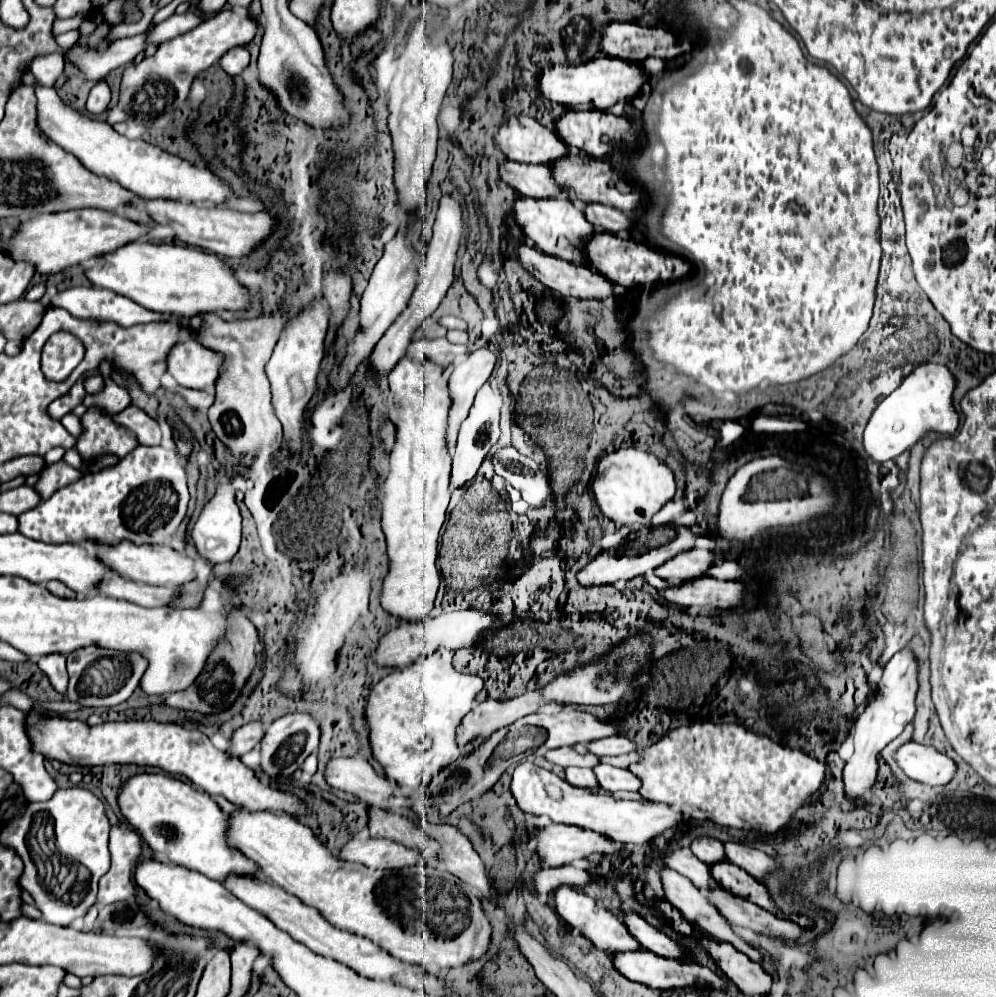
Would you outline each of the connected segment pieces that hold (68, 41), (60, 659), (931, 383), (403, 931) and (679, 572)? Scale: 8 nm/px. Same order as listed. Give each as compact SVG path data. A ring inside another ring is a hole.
M75 29L57 36L56 42L60 47L63 47L63 49L67 49L71 47L71 45L74 45L79 39L80 33L78 29Z
M43 655L39 661L39 669L49 677L51 685L59 691L59 693L65 693L67 691L67 671L65 671L65 655Z
M923 363L915 367L903 379L903 383L875 407L863 433L863 447L867 457L875 463L897 459L903 451L915 445L915 441L919 441L927 431L953 435L959 427L959 413L953 409L951 403L953 389L955 379L947 367L933 363Z
M237 807L227 817L227 845L243 851L243 855L257 865L261 875L267 875L271 883L279 883L279 887L283 887L287 893L297 895L303 903L315 907L331 925L373 941L395 959L421 965L427 971L437 971L471 963L483 957L483 953L487 951L491 927L481 911L479 897L471 889L467 889L465 883L461 883L455 875L439 871L439 867L423 865L419 861L413 867L377 871L359 863L343 863L327 851L327 847L311 833L309 827L305 827L291 815L273 811L251 813L243 807ZM455 927L463 927L463 931L455 935Z
M703 537L701 545L683 551L655 569L655 575L669 583L683 583L683 579L703 577L713 565L713 541Z

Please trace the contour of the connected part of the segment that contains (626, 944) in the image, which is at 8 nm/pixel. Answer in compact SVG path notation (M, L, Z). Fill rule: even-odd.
M561 885L553 897L553 909L567 925L579 929L585 939L589 939L595 947L599 947L603 951L627 951L631 947L639 947L639 943L635 943L635 939L631 939L631 933L627 931L627 927L623 927L623 923L619 923L619 917L613 911L601 907L595 899L591 899L577 887Z

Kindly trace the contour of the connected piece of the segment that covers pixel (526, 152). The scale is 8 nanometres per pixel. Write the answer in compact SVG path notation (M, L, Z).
M509 115L507 121L497 127L495 143L507 159L519 163L545 165L567 153L567 145L555 135L555 131L539 125L527 115Z

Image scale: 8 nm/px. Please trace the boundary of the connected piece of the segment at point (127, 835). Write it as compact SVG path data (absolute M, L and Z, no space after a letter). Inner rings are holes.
M113 827L111 829L111 867L99 879L99 903L117 903L117 899L133 899L133 869L139 861L141 843L133 829Z

